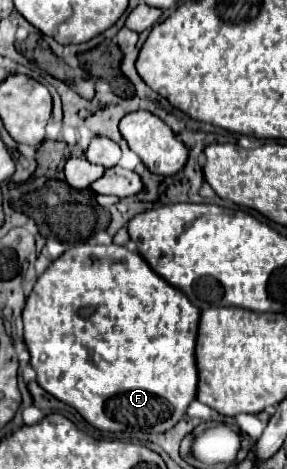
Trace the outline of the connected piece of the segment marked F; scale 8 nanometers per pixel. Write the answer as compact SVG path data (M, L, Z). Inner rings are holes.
M80 244L80 246L70 248L64 256L54 260L46 268L46 272L38 278L38 282L34 284L34 288L32 288L32 292L26 300L22 320L24 320L24 340L26 340L26 346L28 346L28 352L30 352L30 364L38 374L38 384L46 392L50 392L52 396L62 400L64 404L76 408L86 422L90 422L94 428L98 428L102 432L136 432L136 430L168 432L184 418L190 402L196 400L198 368L196 368L194 348L196 348L196 334L198 334L198 322L200 322L200 308L194 306L186 298L186 294L182 294L178 288L174 288L166 280L162 280L138 252L132 252L126 246L118 246L118 244L108 246ZM83 307L94 308L94 312L88 318L83 318L78 313Z

